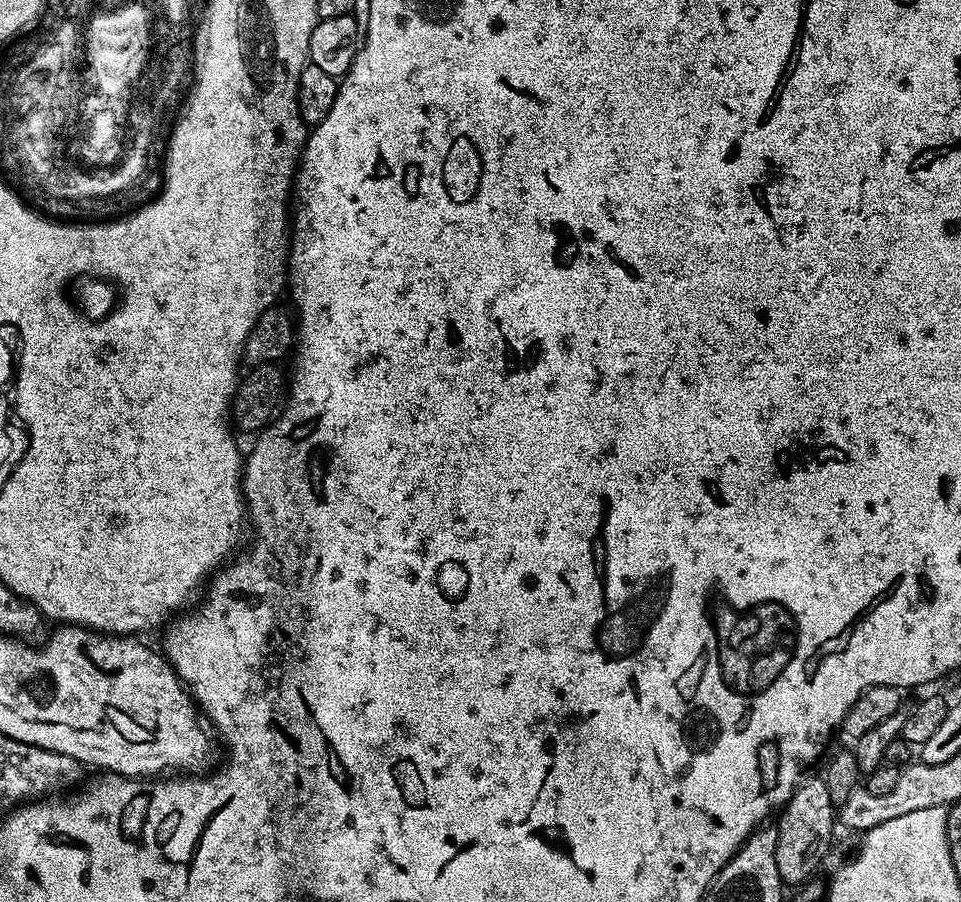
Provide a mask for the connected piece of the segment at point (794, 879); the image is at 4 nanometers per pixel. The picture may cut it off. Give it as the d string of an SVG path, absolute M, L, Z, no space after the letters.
M805 779L797 787L788 803L779 813L780 821L774 824L776 829L776 861L778 874L785 885L805 883L816 872L816 867L824 860L828 847L832 844L832 824L834 828L834 807L830 800L827 782Z

